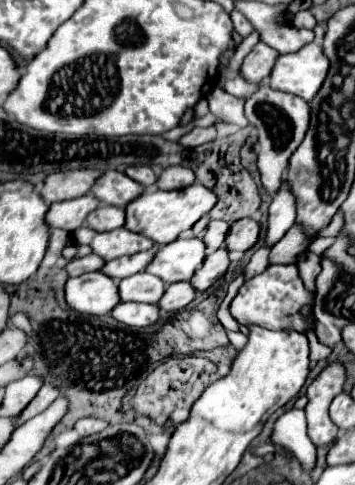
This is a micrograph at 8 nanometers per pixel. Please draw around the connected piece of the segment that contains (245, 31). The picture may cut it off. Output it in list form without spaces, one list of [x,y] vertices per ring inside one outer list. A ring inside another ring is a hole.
[[[232,11],[232,23],[234,23],[234,31],[240,35],[240,37],[248,37],[252,33],[252,25],[250,21],[240,13],[240,11]]]

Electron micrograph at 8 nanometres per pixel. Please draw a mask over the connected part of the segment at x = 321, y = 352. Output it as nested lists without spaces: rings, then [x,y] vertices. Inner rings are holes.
[[[308,329],[305,335],[307,336],[309,341],[310,347],[309,358],[311,361],[318,362],[324,360],[331,354],[332,350],[318,341],[313,330]]]

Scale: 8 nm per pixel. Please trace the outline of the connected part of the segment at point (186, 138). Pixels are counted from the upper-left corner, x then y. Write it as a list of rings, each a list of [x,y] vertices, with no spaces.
[[[194,127],[186,135],[180,137],[180,145],[184,147],[198,147],[202,143],[216,139],[216,127]]]

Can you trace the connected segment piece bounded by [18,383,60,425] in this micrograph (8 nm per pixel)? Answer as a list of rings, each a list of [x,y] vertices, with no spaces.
[[[44,383],[44,387],[38,391],[38,395],[32,399],[32,403],[28,403],[28,407],[22,411],[22,415],[18,419],[18,425],[22,425],[24,421],[28,421],[30,417],[42,413],[58,395],[60,395],[60,389],[56,389],[56,385]]]

